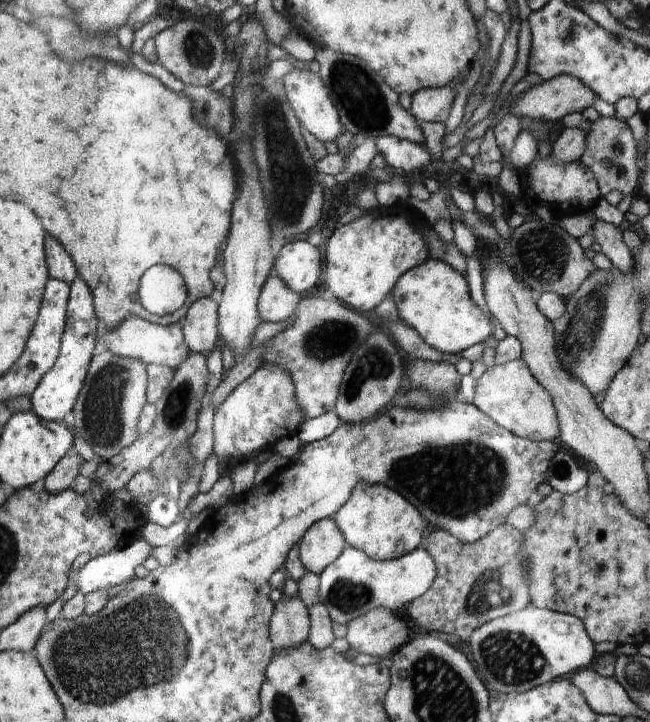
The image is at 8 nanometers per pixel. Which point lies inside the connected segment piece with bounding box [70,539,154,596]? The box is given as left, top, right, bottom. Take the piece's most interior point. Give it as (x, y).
(102, 572)

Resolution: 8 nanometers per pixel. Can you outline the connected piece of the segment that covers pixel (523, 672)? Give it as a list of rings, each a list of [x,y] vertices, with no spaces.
[[[528,603],[520,612],[512,612],[504,618],[496,618],[488,624],[479,626],[470,636],[470,652],[478,670],[482,672],[486,686],[496,692],[510,690],[528,690],[538,684],[550,682],[560,677],[571,677],[577,670],[590,667],[598,656],[594,642],[586,632],[582,621],[574,615],[559,613],[552,609],[543,609]]]

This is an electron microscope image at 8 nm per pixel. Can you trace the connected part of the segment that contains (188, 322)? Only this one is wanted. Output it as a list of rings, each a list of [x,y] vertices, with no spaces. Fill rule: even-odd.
[[[211,297],[195,300],[182,319],[183,337],[192,353],[210,354],[220,347],[218,328],[219,304]]]

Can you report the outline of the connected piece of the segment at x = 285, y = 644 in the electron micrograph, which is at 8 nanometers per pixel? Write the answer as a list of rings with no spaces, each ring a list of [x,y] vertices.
[[[283,592],[281,598],[275,602],[273,613],[269,622],[269,637],[276,651],[291,649],[307,640],[311,622],[309,612],[298,595],[286,596]]]

